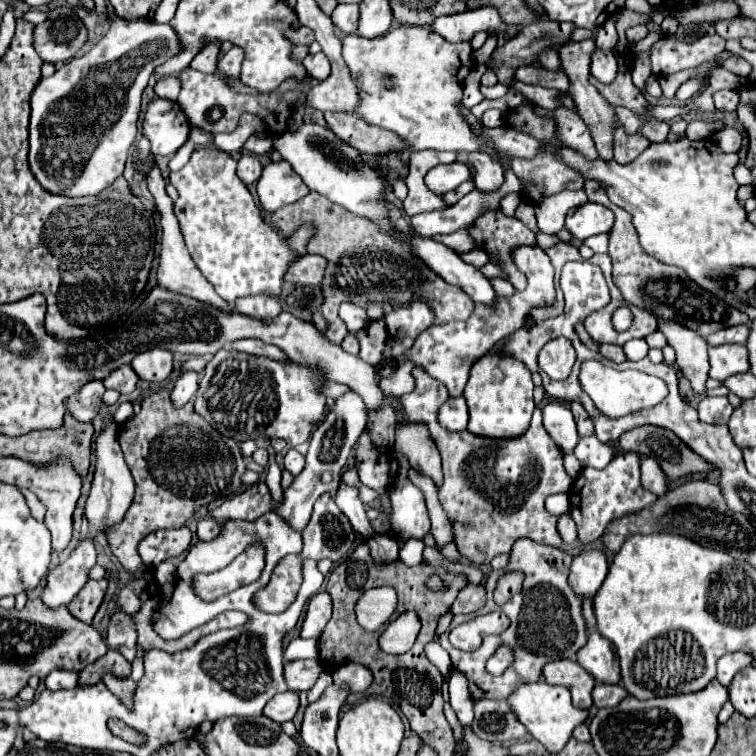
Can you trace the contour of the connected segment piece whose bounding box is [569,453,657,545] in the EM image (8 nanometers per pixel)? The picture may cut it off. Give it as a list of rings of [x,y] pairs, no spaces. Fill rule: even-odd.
[[[623,453],[623,455],[615,455],[615,459],[605,469],[585,467],[571,485],[569,501],[571,501],[569,515],[577,523],[577,533],[579,533],[577,539],[583,545],[591,545],[605,533],[609,523],[613,523],[615,519],[639,513],[641,509],[653,505],[657,501],[657,495],[641,487],[639,455]]]

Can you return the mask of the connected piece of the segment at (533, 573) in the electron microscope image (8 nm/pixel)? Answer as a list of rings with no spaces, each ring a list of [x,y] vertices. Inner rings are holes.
[[[519,539],[519,541],[515,541],[515,545],[513,545],[513,549],[509,553],[509,563],[499,571],[493,569],[489,573],[489,577],[485,579],[485,583],[483,583],[485,589],[487,589],[485,605],[479,611],[471,613],[471,615],[455,615],[453,617],[451,627],[459,625],[463,619],[473,619],[475,615],[487,615],[491,611],[505,611],[505,615],[511,621],[509,629],[505,629],[499,635],[487,637],[487,641],[483,641],[481,649],[477,649],[473,653],[455,649],[447,639],[449,633],[443,633],[439,637],[441,647],[449,653],[453,669],[461,671],[469,679],[469,691],[471,691],[473,699],[481,699],[481,697],[505,699],[521,683],[539,681],[541,669],[543,669],[545,663],[557,661],[557,659],[573,659],[575,653],[583,647],[583,643],[587,641],[585,617],[583,617],[583,609],[581,609],[583,599],[567,583],[571,559],[573,557],[567,555],[563,549],[555,549],[555,547],[549,547],[549,545],[539,545],[539,543],[531,541],[531,539]],[[507,571],[523,571],[525,573],[523,591],[519,595],[515,595],[509,603],[499,607],[493,601],[493,589],[495,589],[497,579]],[[499,643],[507,643],[507,645],[511,645],[515,649],[515,663],[511,665],[509,671],[495,677],[485,669],[485,663],[495,653]]]

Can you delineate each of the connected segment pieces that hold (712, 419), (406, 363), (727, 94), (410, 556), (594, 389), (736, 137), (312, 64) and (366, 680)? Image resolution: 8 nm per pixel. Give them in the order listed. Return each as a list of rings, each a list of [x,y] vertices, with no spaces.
[[[705,397],[699,403],[697,411],[699,411],[699,419],[705,423],[725,425],[733,413],[733,407],[727,401],[727,397]]]
[[[405,359],[397,367],[395,375],[382,378],[379,381],[379,387],[384,393],[395,395],[395,397],[401,397],[401,395],[413,391],[413,387],[415,387],[415,381],[411,377],[411,369],[413,368],[414,363],[409,359]]]
[[[721,89],[713,93],[713,103],[719,111],[735,111],[739,105],[739,95],[733,89]]]
[[[419,539],[405,541],[405,543],[401,545],[399,559],[401,559],[405,565],[409,565],[409,567],[419,565],[419,563],[421,563],[421,553],[423,553],[423,549],[425,549],[425,543],[419,541]]]
[[[585,361],[581,365],[579,383],[583,391],[593,399],[597,409],[607,417],[623,417],[625,413],[653,407],[663,401],[663,397],[667,397],[667,385],[659,377],[651,377],[641,371],[615,371],[601,365],[599,361]]]
[[[725,127],[719,135],[713,137],[713,141],[719,143],[719,147],[721,147],[723,151],[727,151],[727,153],[739,151],[739,147],[741,147],[741,143],[743,143],[743,133],[737,131],[735,127]]]
[[[317,53],[317,55],[307,55],[303,59],[303,67],[307,69],[307,73],[313,77],[313,79],[319,79],[323,81],[327,75],[329,75],[329,61],[323,53]]]
[[[343,663],[335,673],[333,673],[333,679],[337,683],[347,683],[351,687],[351,691],[365,691],[373,677],[371,677],[371,671],[359,663]]]

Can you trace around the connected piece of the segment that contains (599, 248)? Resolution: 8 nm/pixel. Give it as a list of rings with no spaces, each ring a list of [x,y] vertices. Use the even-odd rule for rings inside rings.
[[[597,235],[597,237],[585,239],[583,245],[591,247],[595,253],[605,253],[607,251],[607,241],[609,241],[609,235]]]

